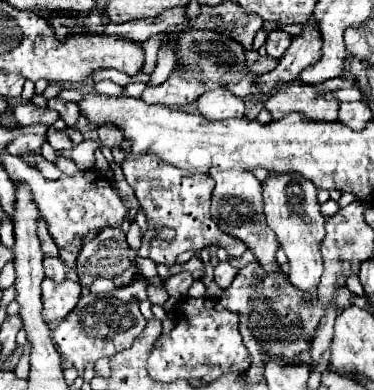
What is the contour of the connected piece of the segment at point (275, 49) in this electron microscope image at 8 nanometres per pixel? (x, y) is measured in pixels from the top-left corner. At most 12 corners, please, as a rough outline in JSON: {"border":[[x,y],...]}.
{"border":[[271,31],[265,43],[267,53],[281,59],[289,45],[291,35]]}

